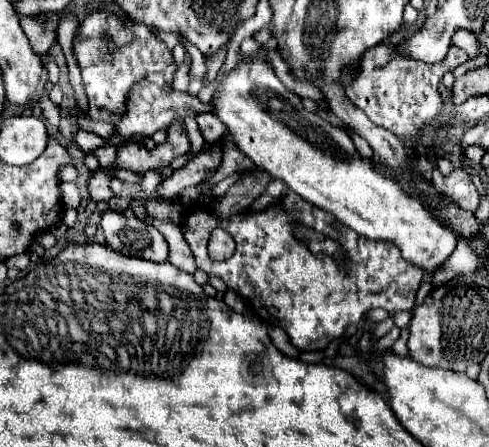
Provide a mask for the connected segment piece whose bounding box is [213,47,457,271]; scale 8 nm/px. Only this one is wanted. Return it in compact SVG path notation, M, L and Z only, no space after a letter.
M265 47L259 49L253 61L241 59L241 65L223 77L223 81L219 83L213 95L213 105L215 105L213 113L229 127L235 145L255 163L255 167L265 169L275 179L281 179L289 189L293 189L305 201L337 217L341 225L351 227L359 235L373 241L384 240L397 243L401 255L407 261L423 267L425 271L433 271L455 251L457 245L455 235L447 227L443 227L433 217L433 213L429 213L421 205L421 201L413 201L413 197L405 195L395 181L389 181L387 177L375 173L371 169L373 161L363 159L359 155L351 137L343 129L333 127L329 121L303 109L301 99L295 93L289 93L289 89L285 89L285 85L277 79L273 69L265 65Z

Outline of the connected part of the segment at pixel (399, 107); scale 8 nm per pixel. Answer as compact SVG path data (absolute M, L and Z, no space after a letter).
M381 43L363 53L359 61L359 73L345 83L345 93L375 125L381 125L395 135L417 137L417 131L425 127L429 119L437 119L443 107L443 97L439 93L439 81L447 71L453 71L459 63L469 57L459 47L451 47L445 61L423 63L405 59L397 53L397 45Z

